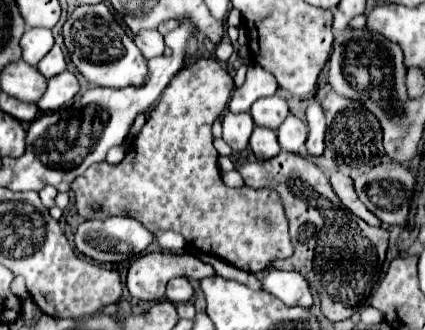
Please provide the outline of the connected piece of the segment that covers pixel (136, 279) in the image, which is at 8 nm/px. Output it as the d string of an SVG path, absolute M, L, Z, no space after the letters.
M154 252L132 262L128 270L128 290L140 300L160 300L168 280L176 276L202 280L214 274L216 272L210 264L198 260L192 254L176 256L170 252Z

